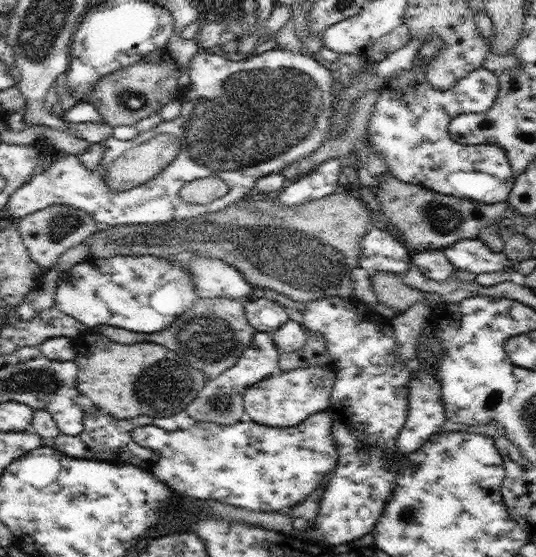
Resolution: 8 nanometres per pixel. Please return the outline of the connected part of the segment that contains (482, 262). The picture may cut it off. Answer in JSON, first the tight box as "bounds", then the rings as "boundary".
{"bounds":[445,237,516,275],"boundary":[[[479,237],[460,240],[445,250],[445,254],[454,268],[476,275],[500,273],[516,266],[503,251],[492,251]]]}

